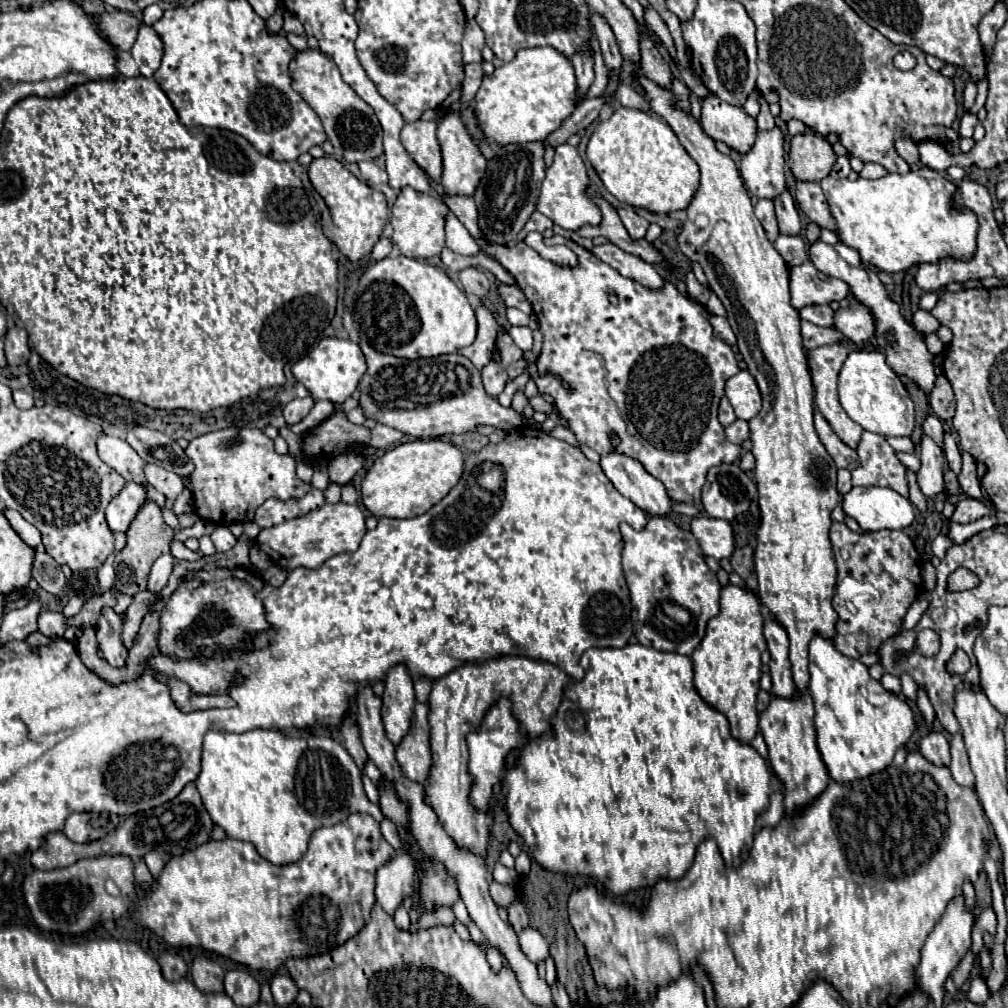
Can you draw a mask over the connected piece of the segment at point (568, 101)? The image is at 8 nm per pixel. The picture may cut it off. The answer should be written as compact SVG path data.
M532 47L522 49L518 55L504 63L502 67L494 69L492 75L484 75L482 85L476 93L474 103L474 115L478 119L478 125L486 137L488 143L496 145L510 145L510 143L530 143L530 141L542 141L552 131L556 131L566 117L570 117L572 109L576 107L576 77L572 63L558 53L552 47Z

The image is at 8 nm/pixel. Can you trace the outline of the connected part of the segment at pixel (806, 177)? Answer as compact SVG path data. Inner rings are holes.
M812 131L794 135L790 139L788 157L790 169L798 181L822 181L836 163L830 143Z

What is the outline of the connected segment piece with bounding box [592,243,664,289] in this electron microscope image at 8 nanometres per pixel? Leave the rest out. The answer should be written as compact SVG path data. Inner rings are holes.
M606 243L600 247L594 247L592 253L596 257L600 257L604 263L608 263L610 267L614 267L620 275L634 279L636 283L648 287L648 289L662 289L664 287L664 279L658 275L658 271L648 265L646 261L642 261L640 257L622 251L620 247Z

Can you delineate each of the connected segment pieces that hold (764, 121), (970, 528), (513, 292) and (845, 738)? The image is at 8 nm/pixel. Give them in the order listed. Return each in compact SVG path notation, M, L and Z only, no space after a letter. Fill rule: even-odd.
M758 93L758 101L760 101L760 105L762 105L762 111L760 111L760 115L756 117L756 121L758 121L758 129L762 129L762 131L770 131L772 127L774 127L774 117L770 115L770 111L768 111L768 103L764 101L764 97Z
M986 515L986 517L980 517L968 525L956 525L956 523L950 523L950 531L948 531L948 537L954 541L954 543L964 543L968 537L984 531L984 529L990 529L994 527L998 521L996 517L992 515Z
M502 283L502 285L498 285L498 293L500 293L500 297L504 299L506 307L516 307L516 309L524 311L526 315L532 313L530 301L524 297L524 293L520 291L520 287L518 287L516 283L512 283L512 285L504 285L504 283Z
M814 637L810 643L810 695L816 709L816 735L818 735L818 749L822 753L822 761L834 781L854 781L860 777L868 777L886 769L898 747L906 745L906 741L916 731L914 711L902 697L888 693L880 681L872 679L868 667L860 661L852 661L844 657L828 639Z

